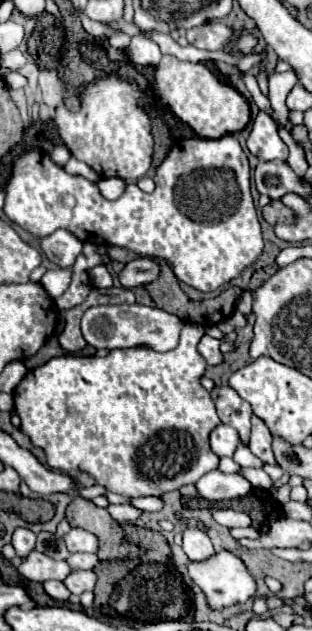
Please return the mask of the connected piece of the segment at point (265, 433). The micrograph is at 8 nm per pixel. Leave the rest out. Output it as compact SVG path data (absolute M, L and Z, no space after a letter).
M254 416L252 418L252 434L250 434L250 450L266 464L276 464L270 442L272 442L272 434L270 434L268 426L264 426L264 422Z

